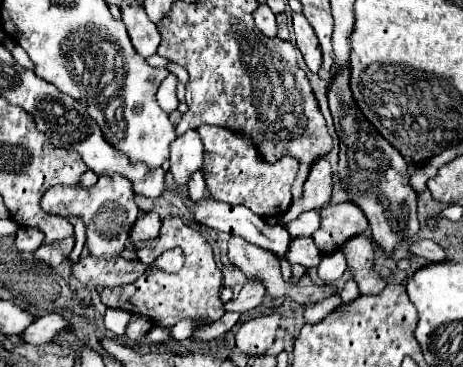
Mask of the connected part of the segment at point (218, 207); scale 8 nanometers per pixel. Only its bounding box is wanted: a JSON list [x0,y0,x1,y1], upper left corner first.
[183,197,291,259]

